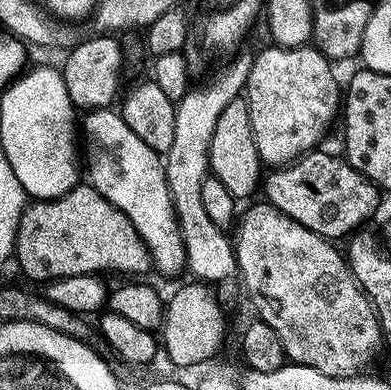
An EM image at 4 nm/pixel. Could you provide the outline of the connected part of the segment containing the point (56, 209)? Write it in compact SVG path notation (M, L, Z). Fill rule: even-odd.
M79 191L58 205L43 204L31 212L20 246L20 268L31 286L61 288L81 277L101 273L130 279L135 276L133 273L141 274L145 270L146 248L130 220L97 191L86 192Z

